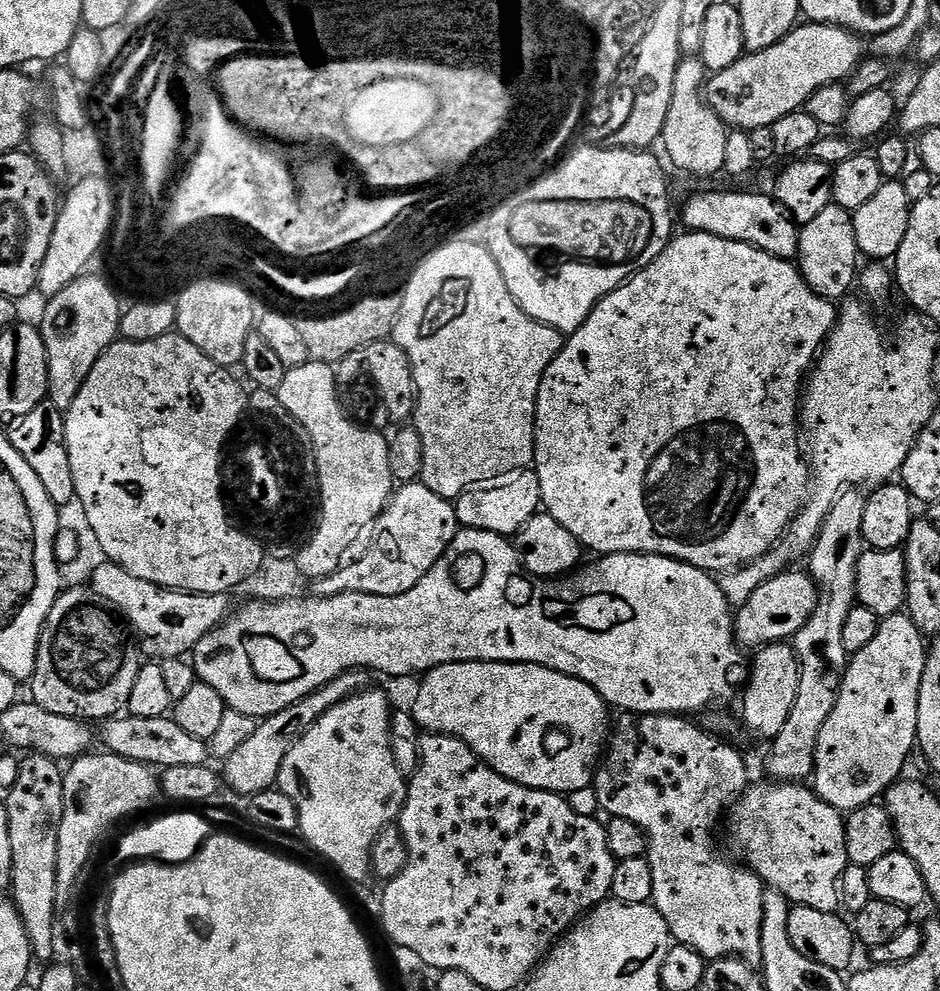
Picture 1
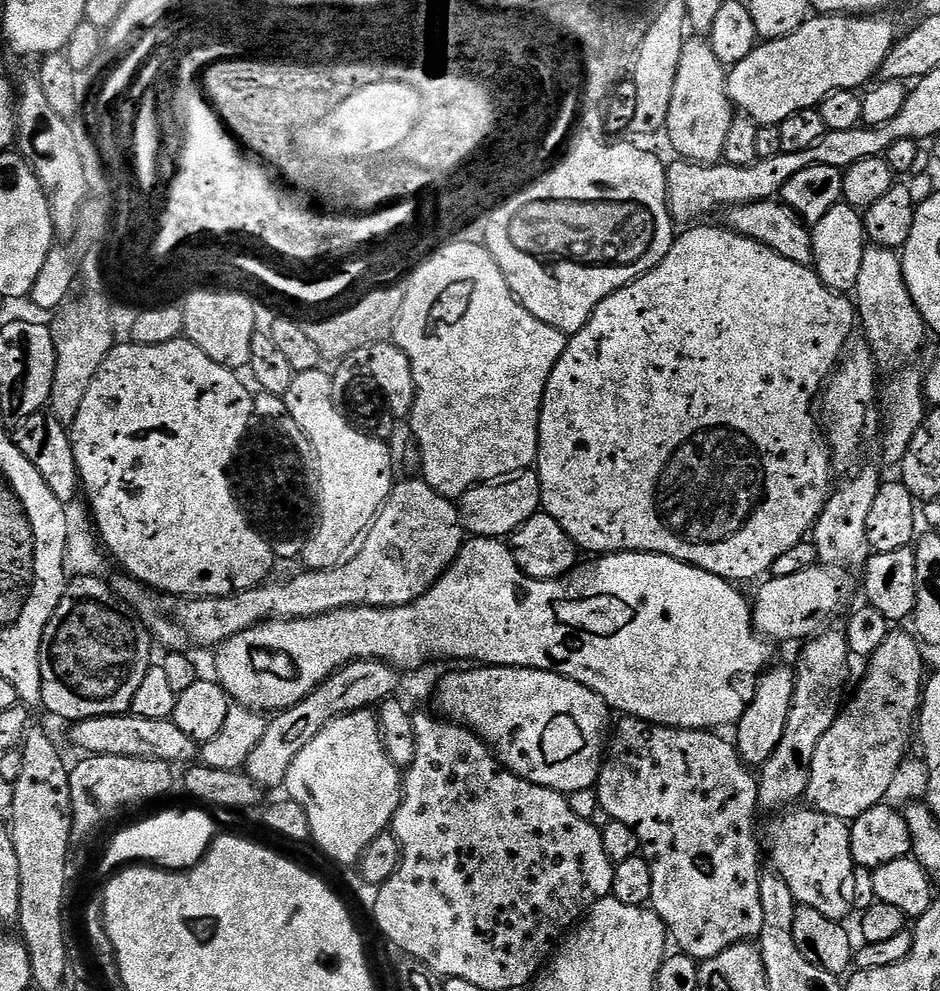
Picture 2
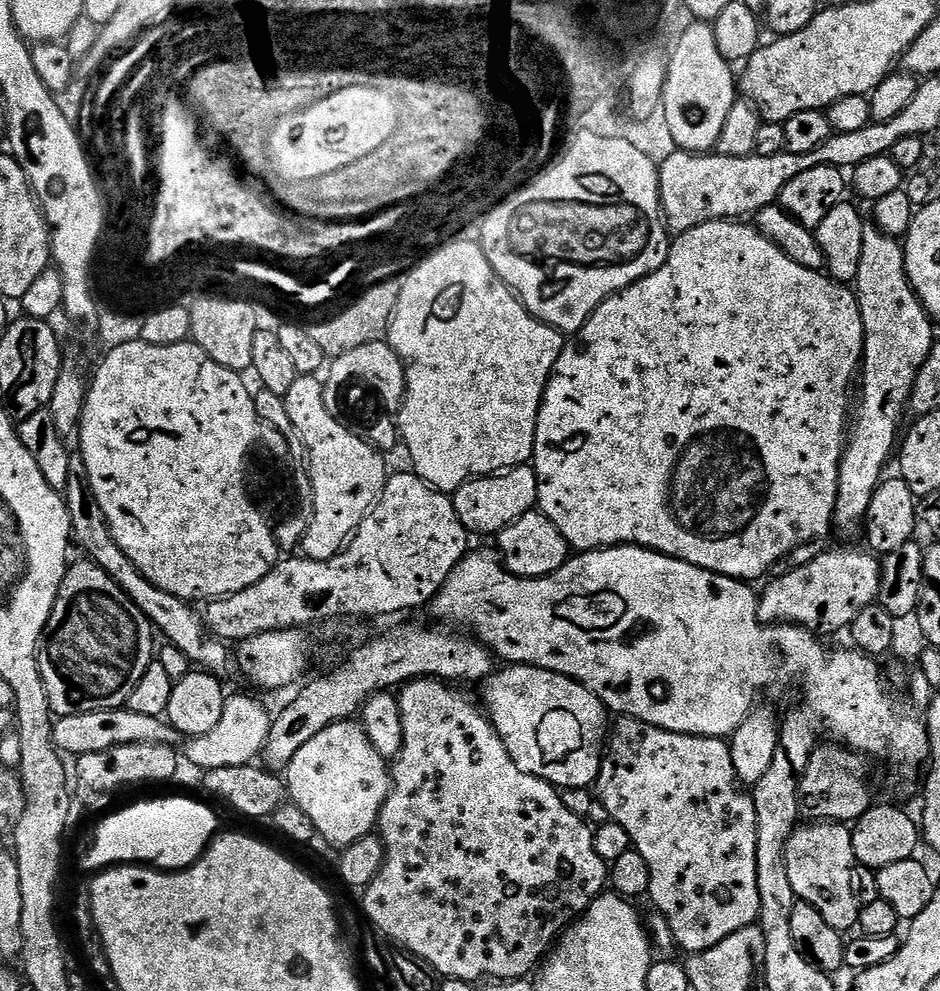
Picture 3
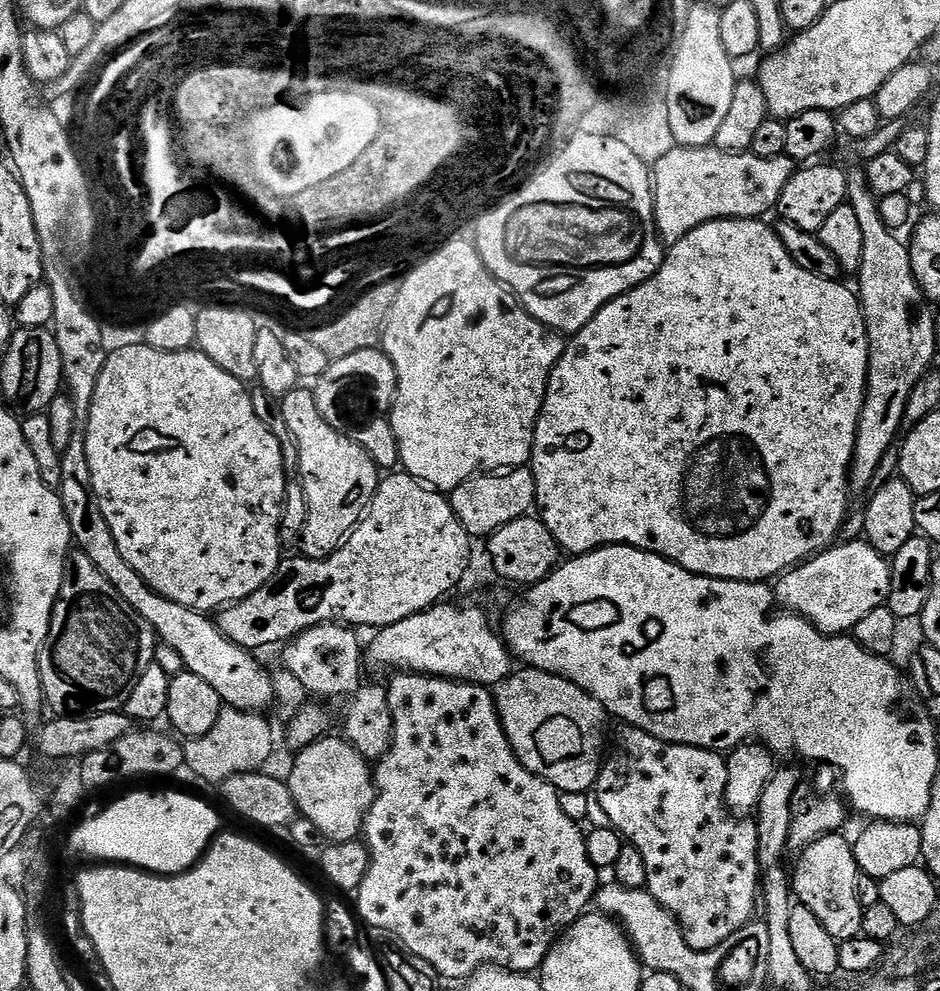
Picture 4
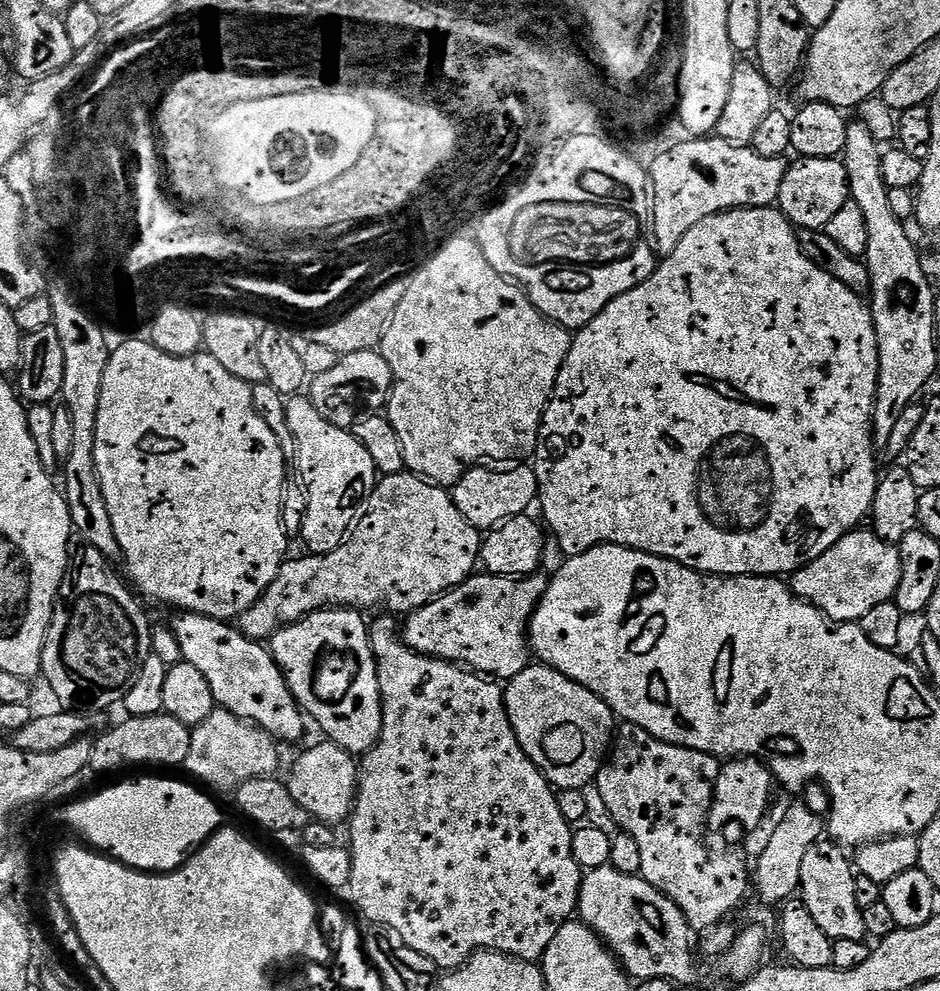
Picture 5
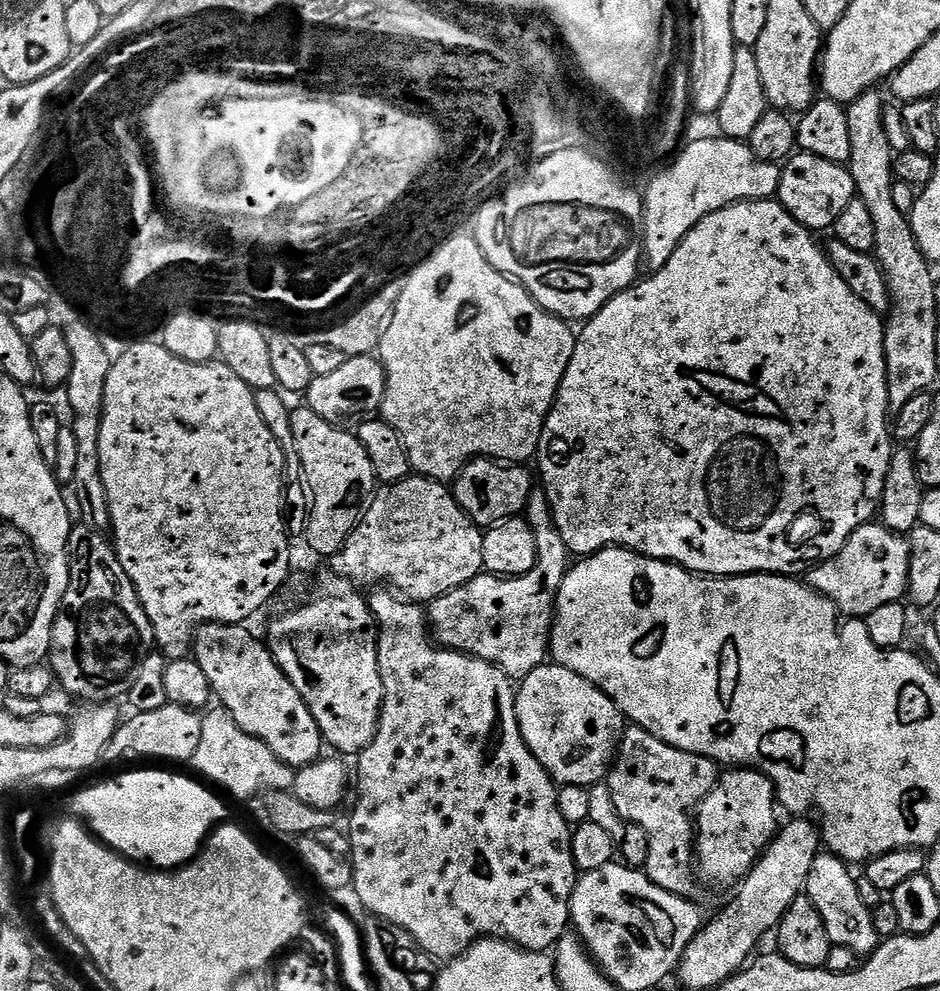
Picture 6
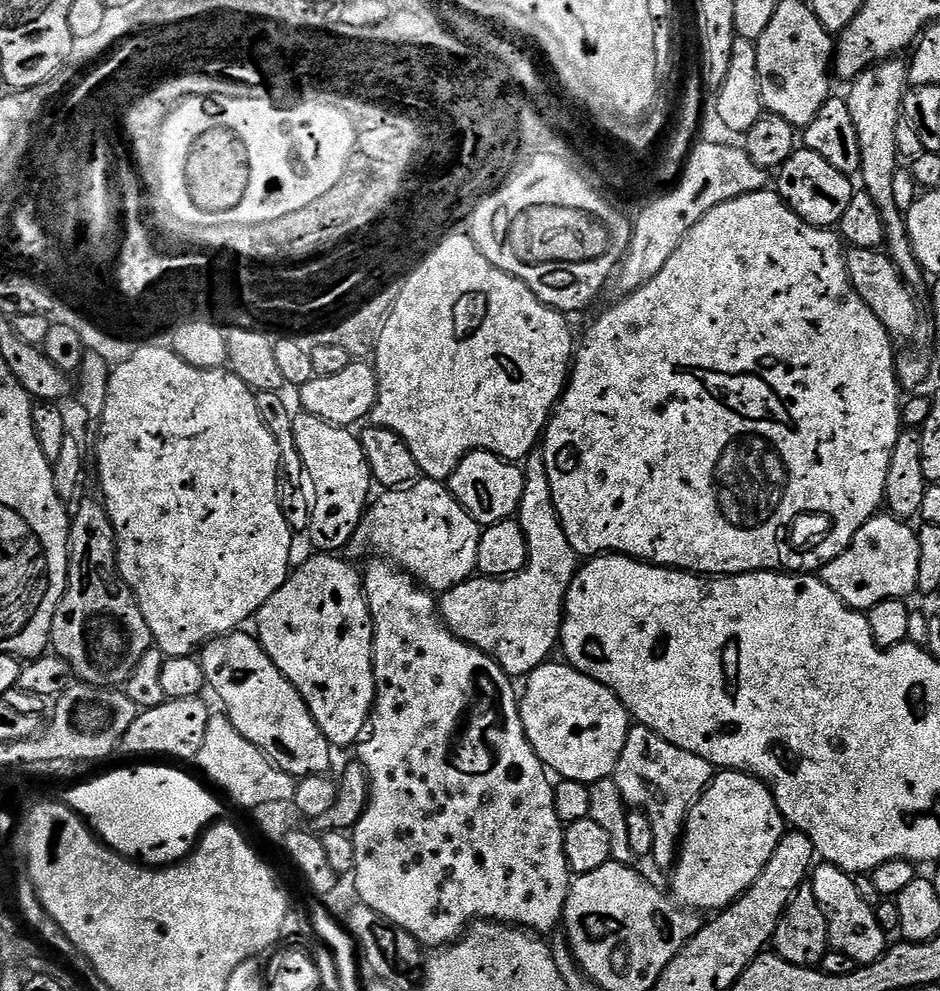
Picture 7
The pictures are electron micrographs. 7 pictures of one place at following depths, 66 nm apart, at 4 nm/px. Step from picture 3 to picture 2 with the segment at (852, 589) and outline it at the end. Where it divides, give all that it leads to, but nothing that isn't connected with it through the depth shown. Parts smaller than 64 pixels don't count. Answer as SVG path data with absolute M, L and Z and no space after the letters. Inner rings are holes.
M828 566L800 568L785 576L765 579L756 592L756 600L751 601L752 626L761 637L769 641L800 640L807 641L817 632L829 627L832 615L840 608L840 580Z

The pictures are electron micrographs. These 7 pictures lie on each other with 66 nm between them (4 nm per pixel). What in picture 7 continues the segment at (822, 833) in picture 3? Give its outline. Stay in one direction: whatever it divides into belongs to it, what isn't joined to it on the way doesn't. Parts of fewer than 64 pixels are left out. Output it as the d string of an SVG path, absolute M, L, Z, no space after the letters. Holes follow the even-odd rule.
M820 862L811 869L810 883L814 898L818 898L818 906L822 906L822 914L826 914L828 938L835 951L846 954L846 958L853 960L857 966L873 964L884 955L890 944L889 937L882 926L878 926L875 907L866 903L862 894L858 894L858 886L849 873Z

